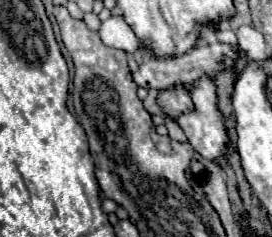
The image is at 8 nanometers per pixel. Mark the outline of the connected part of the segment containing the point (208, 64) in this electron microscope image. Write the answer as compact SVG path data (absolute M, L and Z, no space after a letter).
M203 29L201 32L201 41L195 47L191 49L189 53L185 55L179 55L179 57L169 57L169 59L147 59L139 65L139 69L133 73L133 81L139 85L139 87L145 87L145 89L167 89L175 83L191 83L191 81L197 81L199 77L209 77L209 79L215 79L221 71L227 71L227 69L233 69L237 59L239 59L239 53L241 49L235 47L235 45L225 45L217 40L214 33L208 29Z

